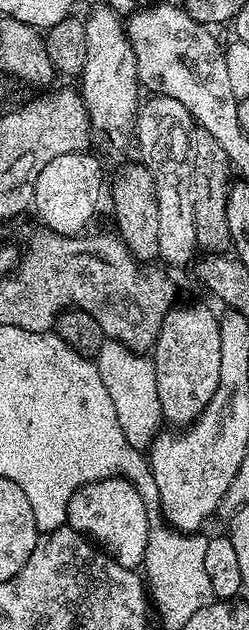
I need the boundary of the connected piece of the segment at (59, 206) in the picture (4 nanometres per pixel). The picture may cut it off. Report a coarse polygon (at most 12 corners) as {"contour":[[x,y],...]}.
{"contour":[[62,154],[35,183],[45,229],[81,235],[96,212],[102,166]]}

